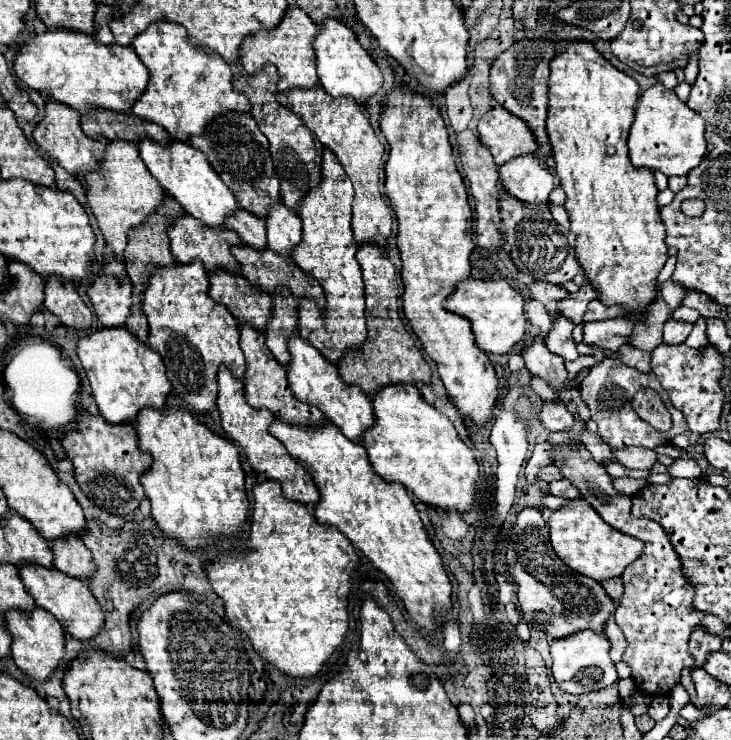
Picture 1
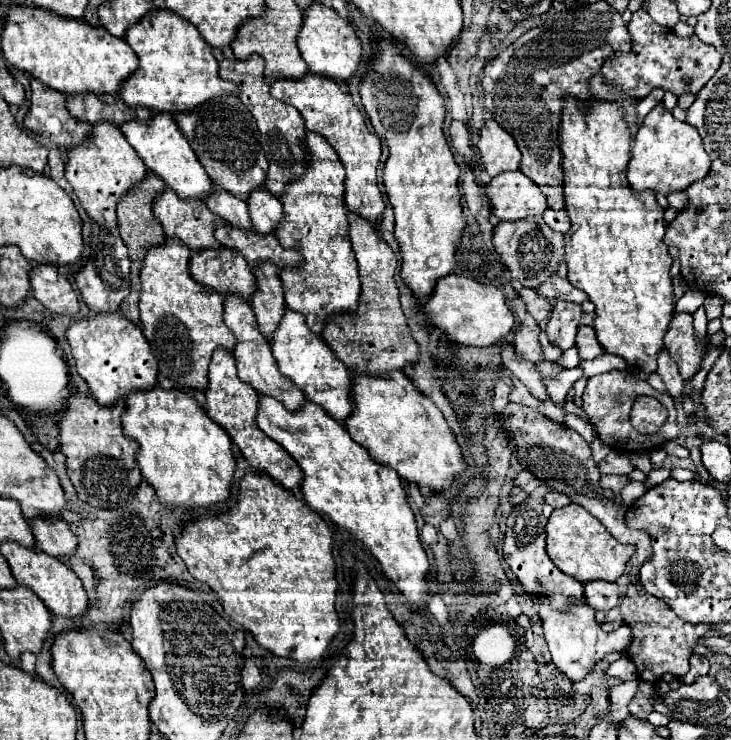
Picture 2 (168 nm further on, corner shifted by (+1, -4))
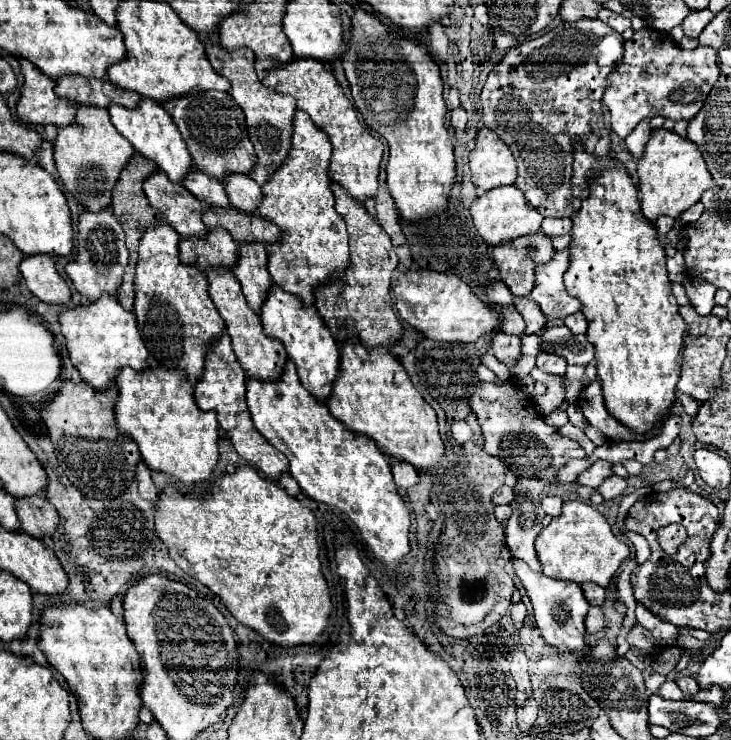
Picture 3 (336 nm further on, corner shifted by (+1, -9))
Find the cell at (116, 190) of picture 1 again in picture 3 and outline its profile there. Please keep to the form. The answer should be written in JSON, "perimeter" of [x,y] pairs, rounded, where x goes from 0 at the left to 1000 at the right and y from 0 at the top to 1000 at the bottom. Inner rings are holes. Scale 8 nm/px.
{"perimeter":[[[108,145],[103,169],[92,174],[78,174],[75,188],[75,226],[81,231],[81,242],[92,253],[92,258],[122,285],[133,288],[152,277],[152,258],[157,245],[166,236],[166,228],[174,226],[185,204],[179,193],[152,169],[149,153],[144,147]]]}

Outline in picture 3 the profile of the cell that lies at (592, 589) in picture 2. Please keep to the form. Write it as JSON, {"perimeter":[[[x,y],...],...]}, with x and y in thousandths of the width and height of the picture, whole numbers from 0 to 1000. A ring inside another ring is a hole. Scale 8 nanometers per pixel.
{"perimeter":[[[798,788],[795,796],[803,804],[803,809],[806,809],[808,818],[819,818],[822,820],[828,815],[828,796],[825,793],[811,791],[811,788]]]}

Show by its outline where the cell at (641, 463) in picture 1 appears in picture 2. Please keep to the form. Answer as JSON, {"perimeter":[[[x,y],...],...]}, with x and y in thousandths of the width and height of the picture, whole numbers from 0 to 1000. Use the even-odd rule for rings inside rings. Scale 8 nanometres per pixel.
{"perimeter":[[[836,608],[825,624],[817,627],[822,641],[847,641],[847,643],[858,643],[866,635],[866,627],[860,624],[858,614],[852,611],[841,611]]]}

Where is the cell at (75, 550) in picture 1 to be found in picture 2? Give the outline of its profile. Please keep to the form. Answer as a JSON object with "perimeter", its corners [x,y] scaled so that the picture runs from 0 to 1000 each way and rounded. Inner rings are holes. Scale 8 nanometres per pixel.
{"perimeter":[[[53,697],[40,705],[48,724],[48,738],[75,754],[97,754],[105,741],[105,724],[86,700]]]}

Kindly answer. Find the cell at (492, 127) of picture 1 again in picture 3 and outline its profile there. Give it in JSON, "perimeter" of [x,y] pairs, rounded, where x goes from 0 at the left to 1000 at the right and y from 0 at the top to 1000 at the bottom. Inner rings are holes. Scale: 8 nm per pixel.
{"perimeter":[[[666,172],[655,174],[650,193],[650,201],[642,207],[642,226],[644,245],[653,255],[669,258],[674,253],[705,247],[707,218],[702,215],[696,196]]]}

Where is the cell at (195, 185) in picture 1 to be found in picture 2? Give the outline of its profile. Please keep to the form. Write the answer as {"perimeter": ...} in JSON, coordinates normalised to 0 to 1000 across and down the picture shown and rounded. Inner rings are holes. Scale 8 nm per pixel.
{"perimeter":[[[215,151],[215,154],[209,154],[209,159],[204,165],[179,162],[179,165],[168,165],[163,173],[166,173],[168,184],[174,186],[174,192],[187,203],[187,208],[198,219],[198,224],[207,232],[212,232],[215,238],[220,238],[223,246],[228,251],[234,251],[248,268],[280,270],[289,262],[291,246],[286,243],[280,227],[272,222],[267,205],[261,203],[256,186],[239,168],[234,154]]]}

